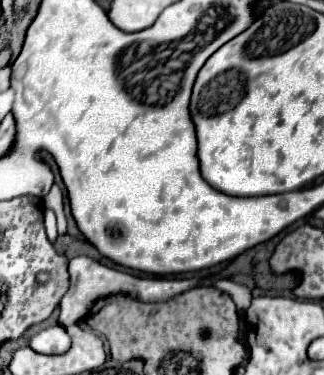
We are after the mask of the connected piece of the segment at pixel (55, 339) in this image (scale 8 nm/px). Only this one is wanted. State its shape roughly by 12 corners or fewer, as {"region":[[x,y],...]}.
{"region":[[63,326],[41,330],[29,340],[39,354],[65,354],[71,346]]}

